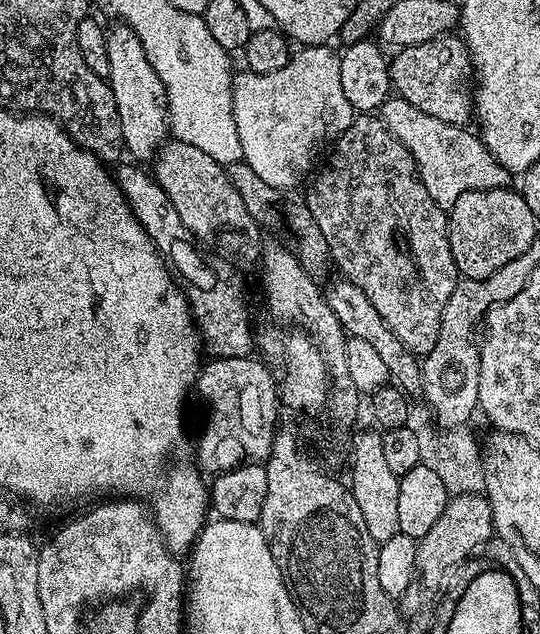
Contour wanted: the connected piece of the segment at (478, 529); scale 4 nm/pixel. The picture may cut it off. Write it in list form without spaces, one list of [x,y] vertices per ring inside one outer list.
[[[479,493],[453,495],[430,528],[428,534],[420,538],[416,547],[415,578],[410,582],[398,606],[406,616],[418,614],[425,607],[431,607],[439,597],[446,582],[448,573],[467,558],[475,555],[488,540],[492,540],[495,528],[493,526],[492,507],[487,497]]]

